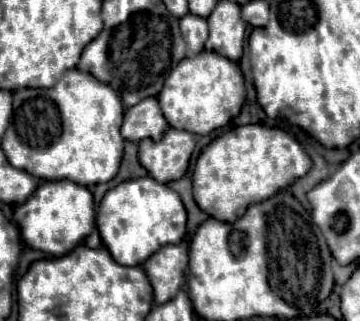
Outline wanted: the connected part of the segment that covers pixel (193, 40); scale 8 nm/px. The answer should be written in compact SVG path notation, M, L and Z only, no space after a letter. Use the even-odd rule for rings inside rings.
M184 16L180 18L180 30L186 40L186 54L198 56L204 50L204 42L208 40L208 22L200 16Z

